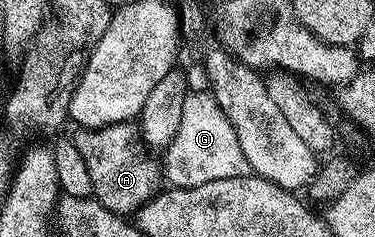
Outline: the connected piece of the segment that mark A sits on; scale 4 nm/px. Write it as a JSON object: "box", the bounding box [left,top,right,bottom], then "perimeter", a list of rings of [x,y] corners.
{"box":[80,121,164,215],"perimeter":[[[129,121],[93,129],[93,135],[82,137],[80,152],[80,155],[84,155],[84,163],[88,163],[88,175],[92,175],[93,196],[108,211],[119,215],[137,214],[143,205],[148,204],[160,192],[164,176],[159,158],[152,155],[142,140],[141,128]]]}

